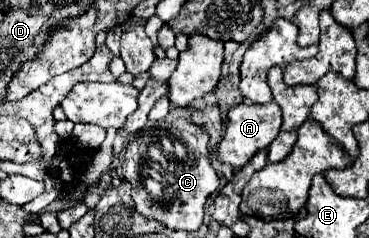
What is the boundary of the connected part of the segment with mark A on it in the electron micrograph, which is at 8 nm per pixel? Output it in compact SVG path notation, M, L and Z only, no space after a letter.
M275 101L267 103L267 105L255 105L255 103L241 103L229 109L227 113L227 129L225 129L225 137L219 143L217 151L219 151L219 159L223 163L229 163L231 167L239 169L243 167L257 151L267 149L273 139L277 137L281 127L281 111L279 105Z

